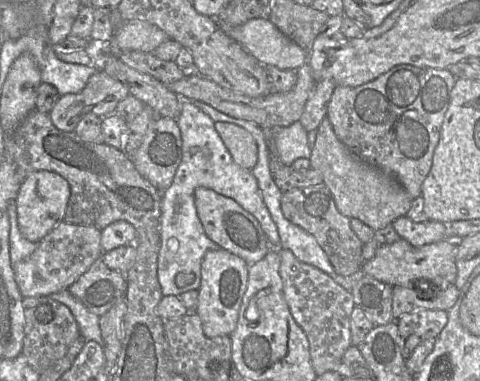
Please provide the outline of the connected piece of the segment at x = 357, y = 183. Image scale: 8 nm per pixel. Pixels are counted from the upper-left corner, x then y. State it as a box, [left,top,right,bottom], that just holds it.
[309,117,412,230]

